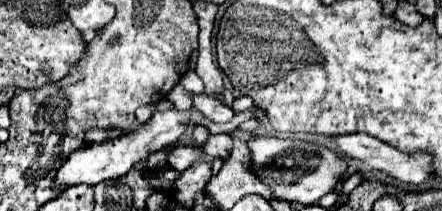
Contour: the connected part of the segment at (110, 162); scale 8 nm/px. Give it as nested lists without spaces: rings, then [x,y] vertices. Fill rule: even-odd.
[[[197,108],[191,110],[167,110],[167,112],[155,112],[153,118],[149,118],[145,124],[141,124],[137,130],[123,134],[121,138],[107,140],[101,144],[89,144],[85,150],[73,152],[65,164],[59,168],[55,176],[55,186],[75,186],[75,184],[99,184],[103,180],[117,180],[125,172],[129,172],[137,162],[143,162],[149,154],[171,148],[177,144],[177,138],[181,138],[191,124],[201,124],[205,126],[211,134],[231,133],[243,122],[257,118],[258,114],[254,111],[245,111],[236,114],[233,119],[227,123],[215,123],[209,120],[203,112]]]

